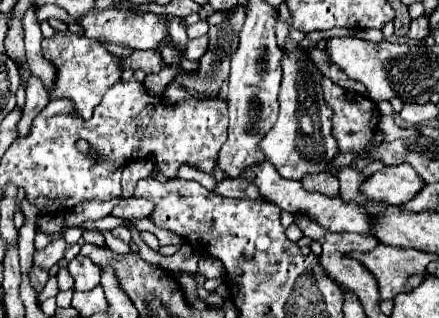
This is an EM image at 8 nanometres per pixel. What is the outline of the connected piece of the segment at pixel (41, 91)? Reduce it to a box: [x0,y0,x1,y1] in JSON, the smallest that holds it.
[18,76,48,136]

